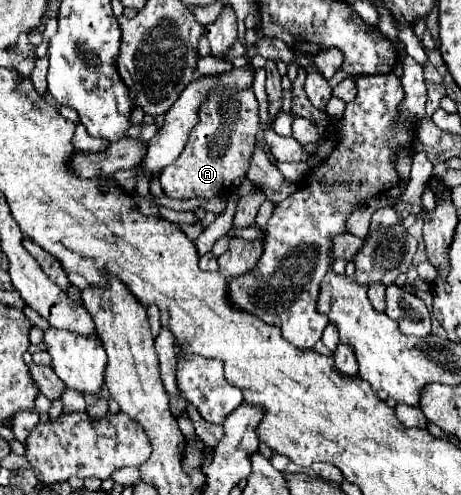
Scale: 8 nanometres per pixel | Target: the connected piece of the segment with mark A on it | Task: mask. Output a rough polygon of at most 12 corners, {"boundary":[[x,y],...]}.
{"boundary":[[252,88],[216,90],[160,184],[214,198],[244,178],[256,148]]}

